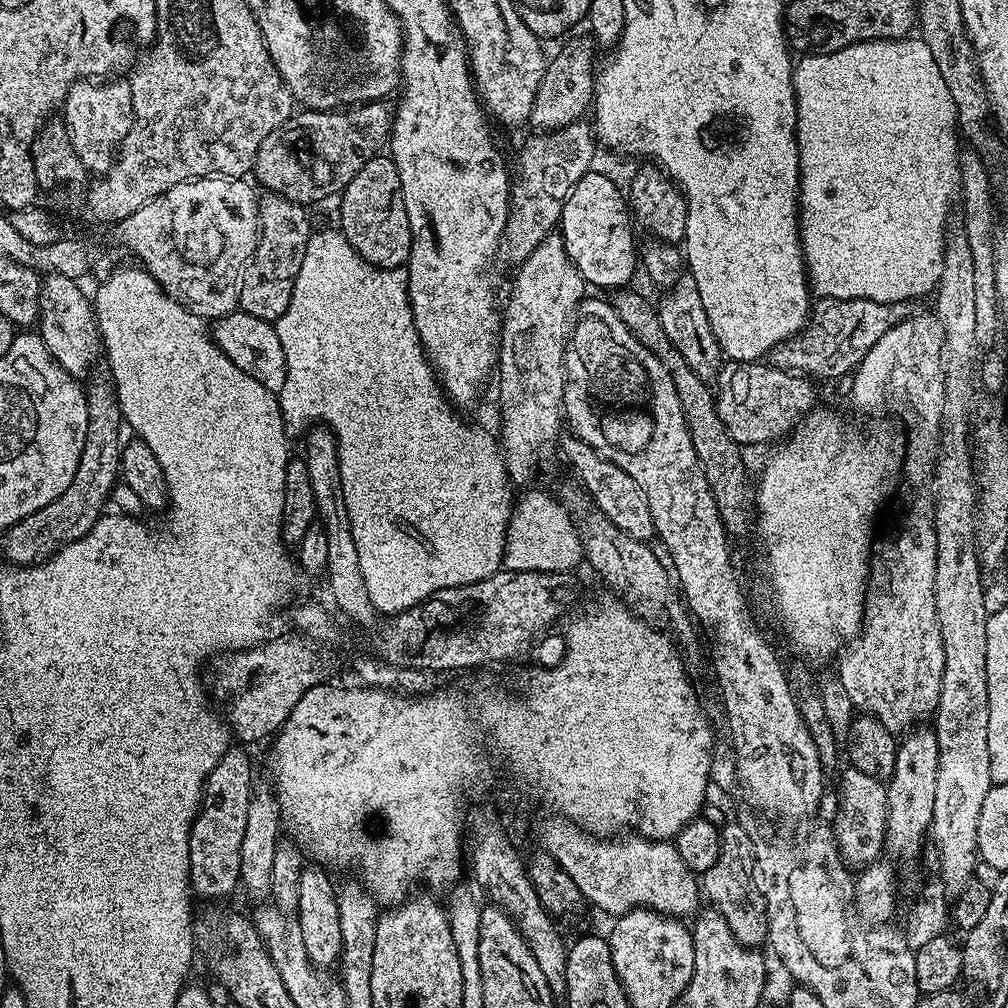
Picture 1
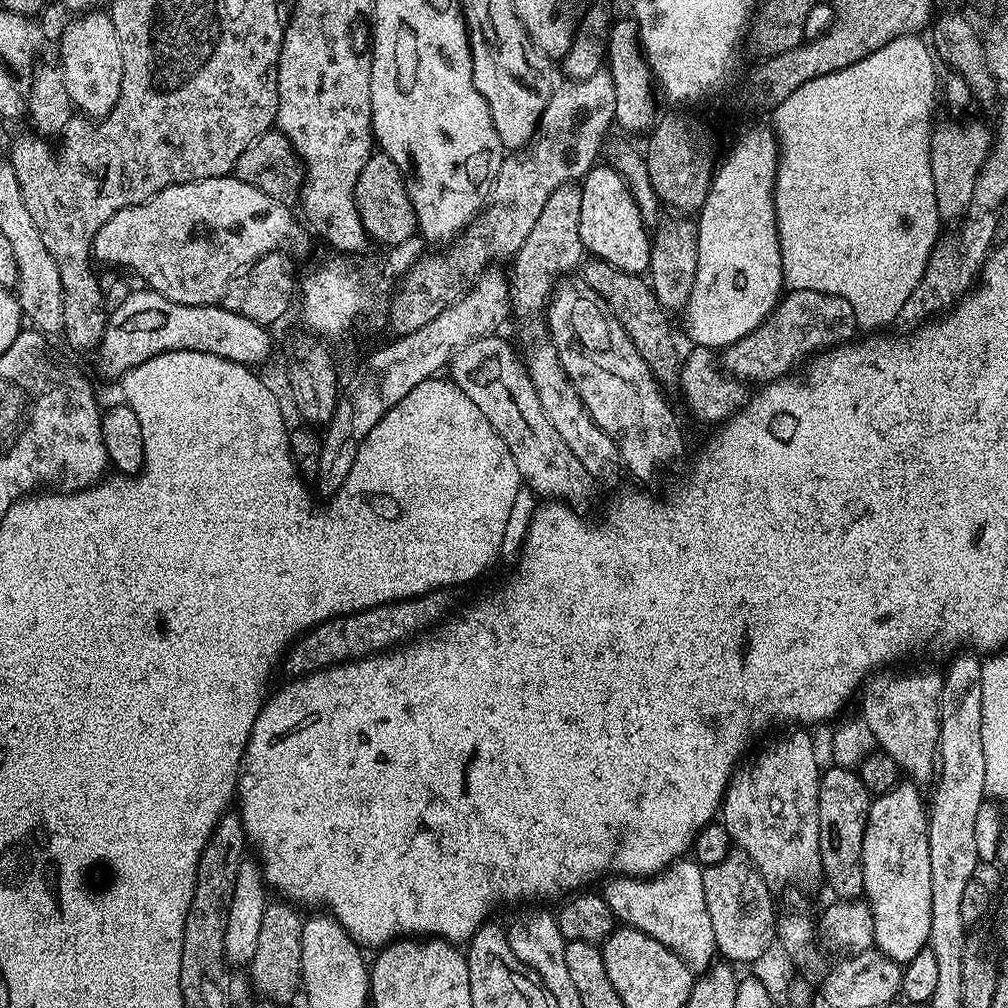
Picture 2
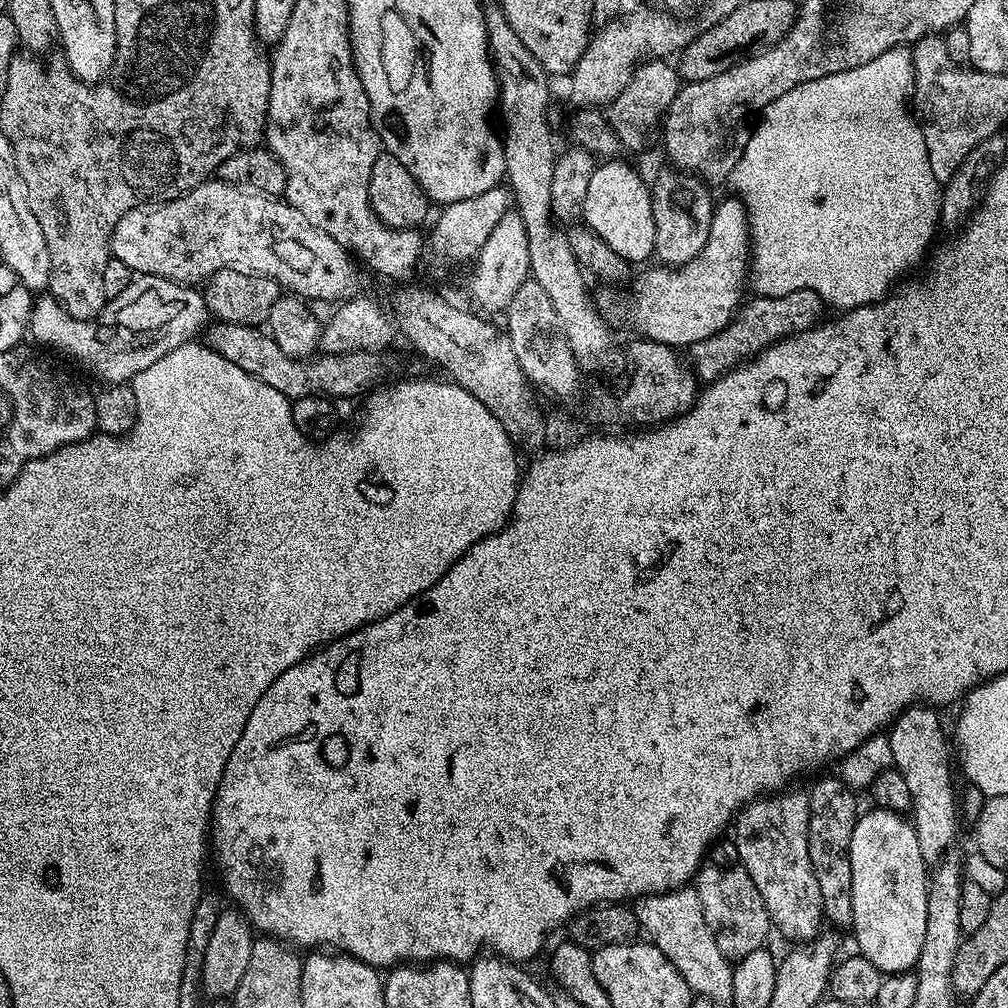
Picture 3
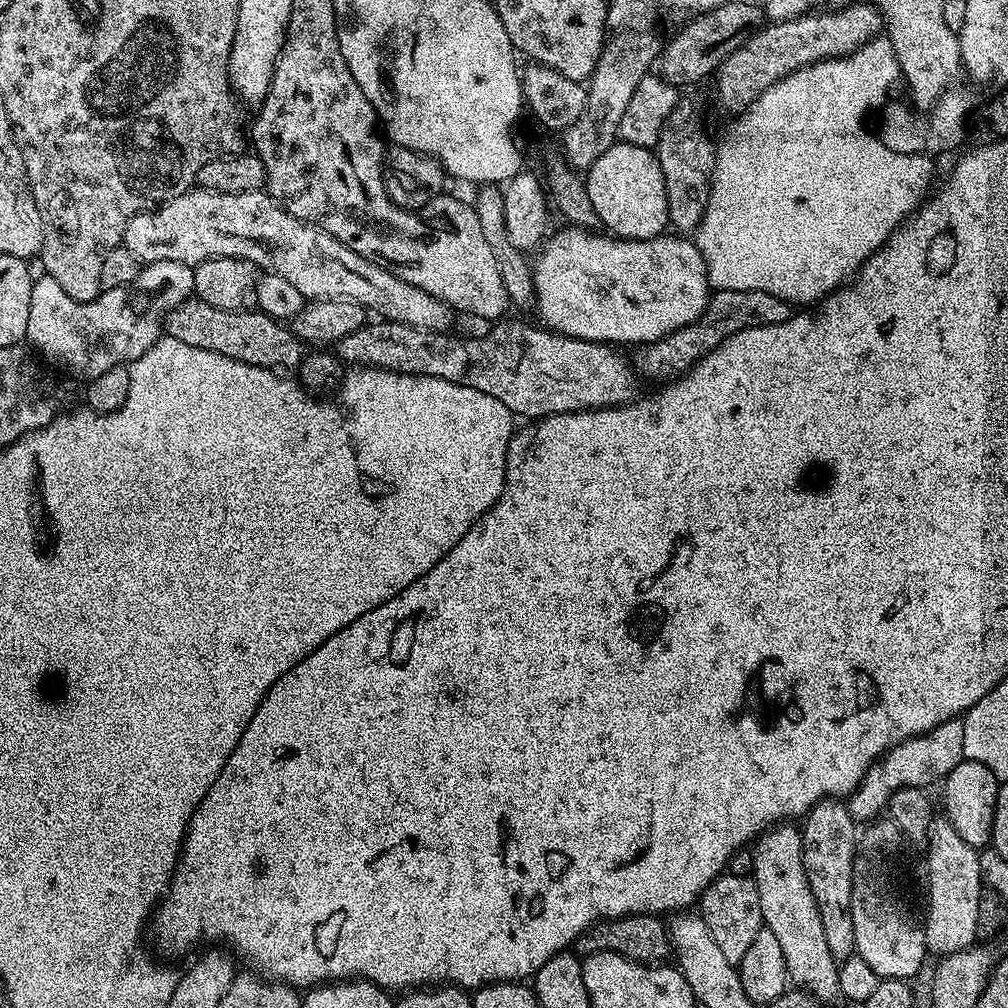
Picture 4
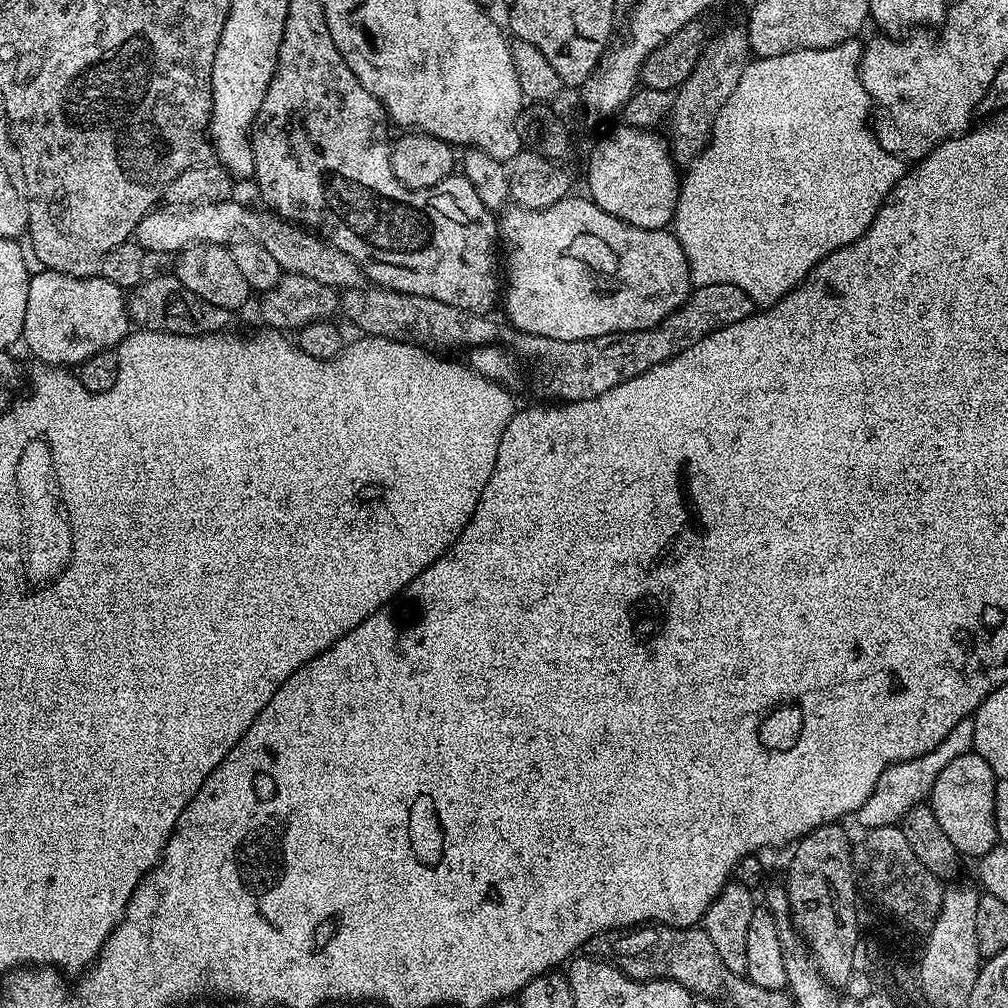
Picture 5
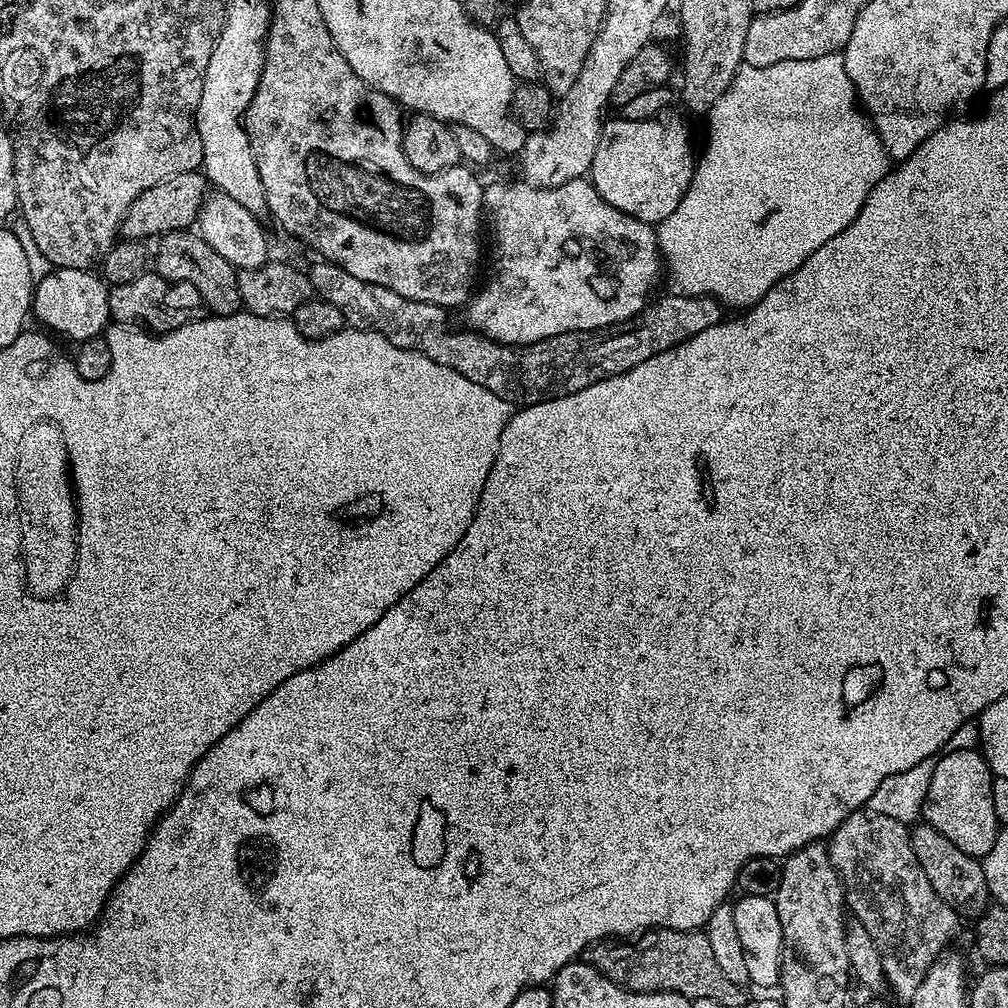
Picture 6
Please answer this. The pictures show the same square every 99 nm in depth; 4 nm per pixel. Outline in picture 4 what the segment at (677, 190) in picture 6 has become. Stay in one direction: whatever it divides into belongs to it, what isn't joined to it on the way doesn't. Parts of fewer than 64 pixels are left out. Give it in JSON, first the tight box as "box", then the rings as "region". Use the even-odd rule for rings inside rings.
{"box":[586,142,669,240],"region":[[[623,142],[612,144],[594,166],[586,169],[586,183],[594,214],[611,235],[621,240],[649,240],[665,235],[669,227],[666,182],[653,149]]]}

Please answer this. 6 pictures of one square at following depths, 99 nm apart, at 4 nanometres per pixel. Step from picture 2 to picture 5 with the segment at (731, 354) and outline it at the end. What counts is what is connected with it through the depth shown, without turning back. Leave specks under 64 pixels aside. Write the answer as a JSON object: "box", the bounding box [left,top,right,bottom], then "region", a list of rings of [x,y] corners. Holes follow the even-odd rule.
{"box":[511,284,753,402],"region":[[[715,284],[693,287],[688,301],[653,328],[615,332],[589,340],[555,340],[516,334],[511,347],[521,361],[528,360],[532,367],[532,384],[542,395],[553,396],[551,399],[556,402],[585,400],[598,398],[598,394],[630,378],[638,378],[638,374],[646,374],[646,370],[682,354],[682,350],[694,346],[694,342],[706,334],[714,334],[714,330],[742,322],[742,318],[751,316],[753,311],[752,300],[746,290],[738,290],[738,286]]]}

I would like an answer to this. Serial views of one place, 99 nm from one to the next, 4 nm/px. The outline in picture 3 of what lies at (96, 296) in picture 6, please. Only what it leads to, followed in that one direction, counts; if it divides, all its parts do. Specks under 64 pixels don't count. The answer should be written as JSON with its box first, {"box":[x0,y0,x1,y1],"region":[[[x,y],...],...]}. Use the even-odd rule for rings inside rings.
{"box":[28,275,209,386],"region":[[[137,275],[92,320],[74,318],[50,294],[37,295],[32,301],[28,332],[37,345],[45,344],[77,360],[86,371],[104,380],[100,382],[111,386],[131,382],[142,370],[152,368],[158,358],[170,354],[170,350],[193,343],[205,331],[209,320],[204,297],[195,287],[161,276]]]}

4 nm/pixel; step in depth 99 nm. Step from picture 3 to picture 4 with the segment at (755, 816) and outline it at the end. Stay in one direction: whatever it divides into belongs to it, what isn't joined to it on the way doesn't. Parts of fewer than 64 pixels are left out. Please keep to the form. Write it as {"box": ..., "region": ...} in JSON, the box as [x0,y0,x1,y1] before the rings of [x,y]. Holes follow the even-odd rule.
{"box":[751,822,840,1005],"region":[[[781,822],[761,832],[752,848],[752,857],[754,866],[751,878],[758,886],[758,902],[762,902],[764,927],[770,930],[770,934],[774,934],[774,938],[778,938],[782,946],[789,981],[797,989],[811,992],[825,1005],[839,1001],[840,969],[836,957],[830,954],[826,930],[822,930],[822,916],[818,914],[818,902],[814,902],[814,894],[810,890],[802,854],[801,829],[795,823]]]}

